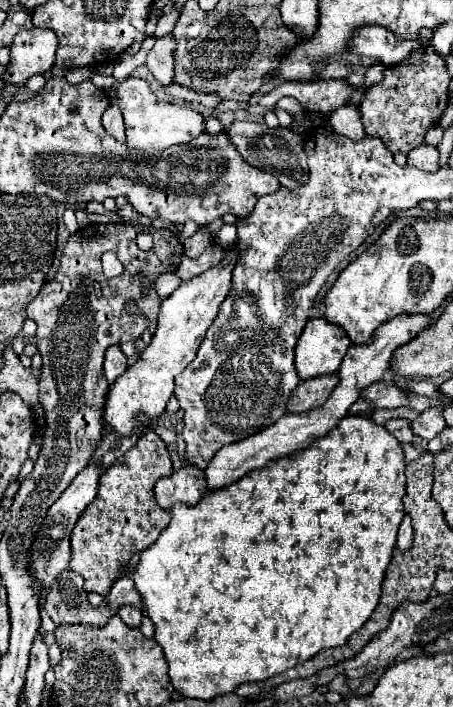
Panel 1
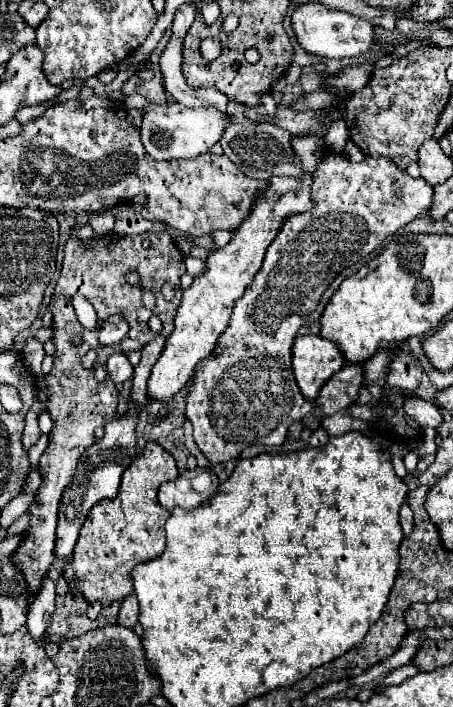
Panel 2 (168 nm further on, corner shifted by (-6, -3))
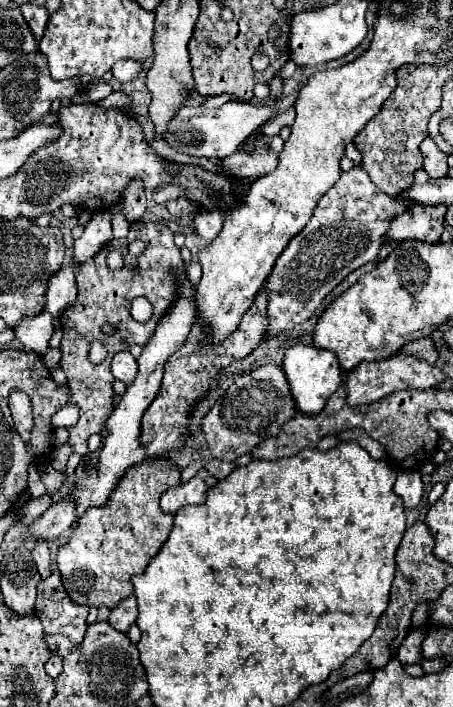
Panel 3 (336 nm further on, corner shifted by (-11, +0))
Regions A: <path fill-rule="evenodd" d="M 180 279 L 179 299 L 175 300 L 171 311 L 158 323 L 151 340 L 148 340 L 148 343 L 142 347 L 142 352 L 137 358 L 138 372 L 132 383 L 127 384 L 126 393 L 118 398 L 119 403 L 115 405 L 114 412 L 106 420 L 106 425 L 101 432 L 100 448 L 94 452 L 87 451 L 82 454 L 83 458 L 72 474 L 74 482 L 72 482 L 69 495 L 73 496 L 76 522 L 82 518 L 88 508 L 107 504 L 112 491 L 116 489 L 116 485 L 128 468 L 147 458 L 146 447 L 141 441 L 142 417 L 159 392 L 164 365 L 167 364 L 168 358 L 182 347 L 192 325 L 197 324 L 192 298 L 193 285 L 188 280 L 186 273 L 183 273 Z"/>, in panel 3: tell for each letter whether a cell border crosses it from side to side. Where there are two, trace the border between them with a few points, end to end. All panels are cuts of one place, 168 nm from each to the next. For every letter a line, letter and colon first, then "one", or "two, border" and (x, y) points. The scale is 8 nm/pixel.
A: one

